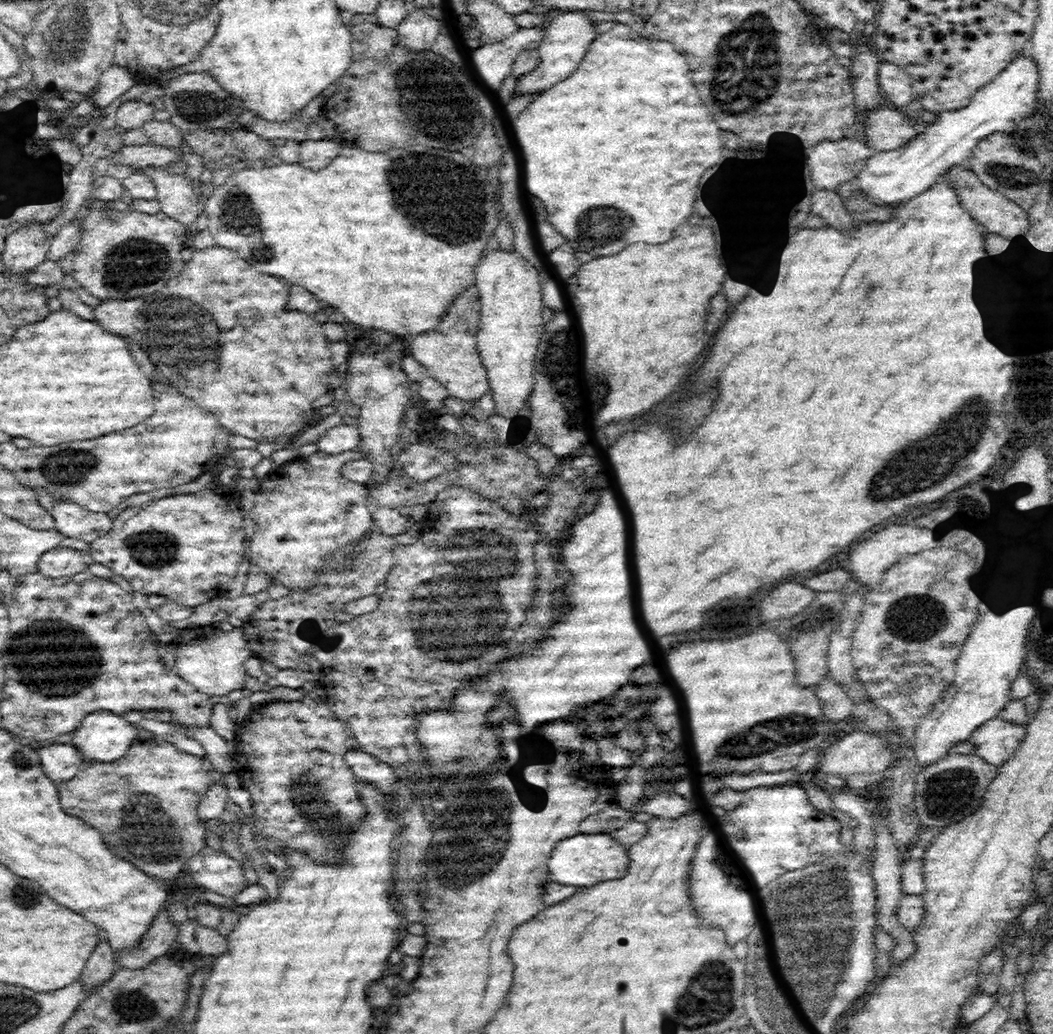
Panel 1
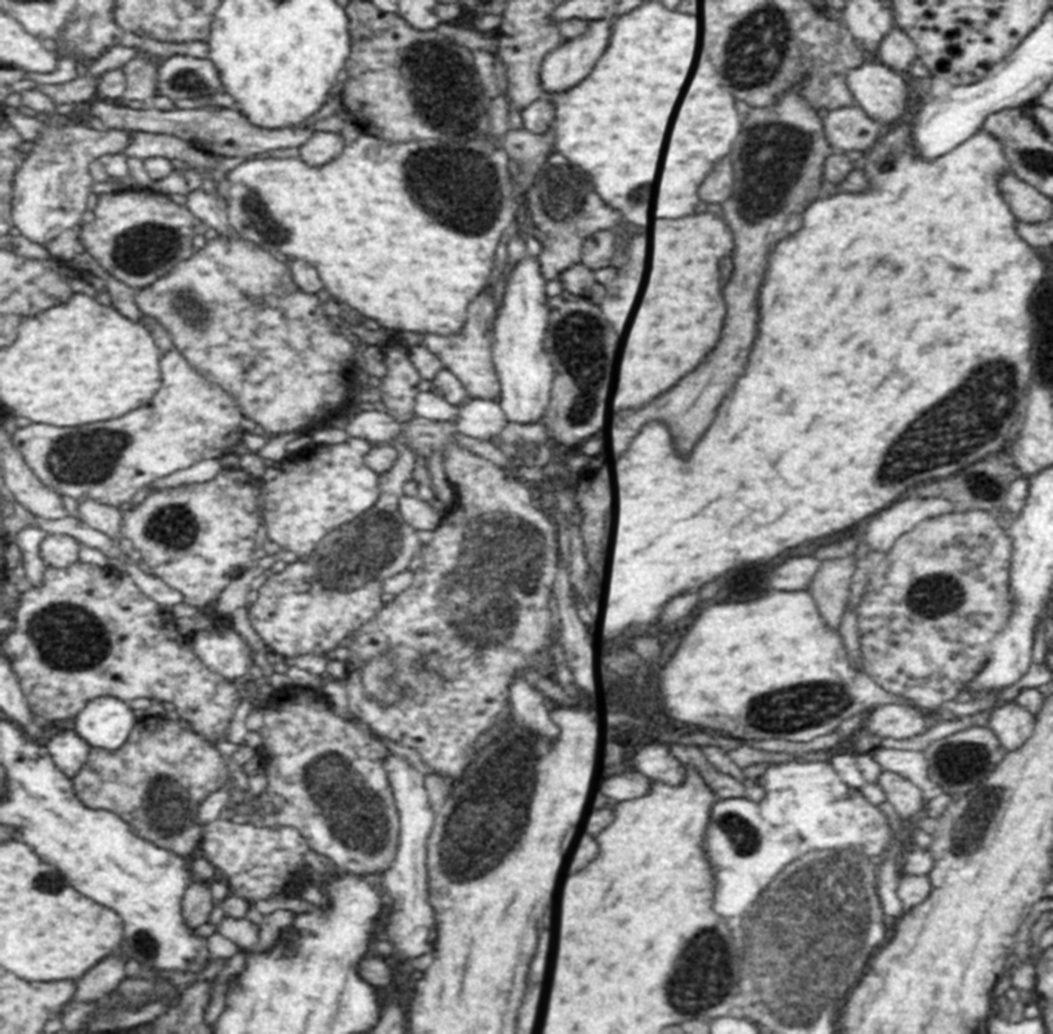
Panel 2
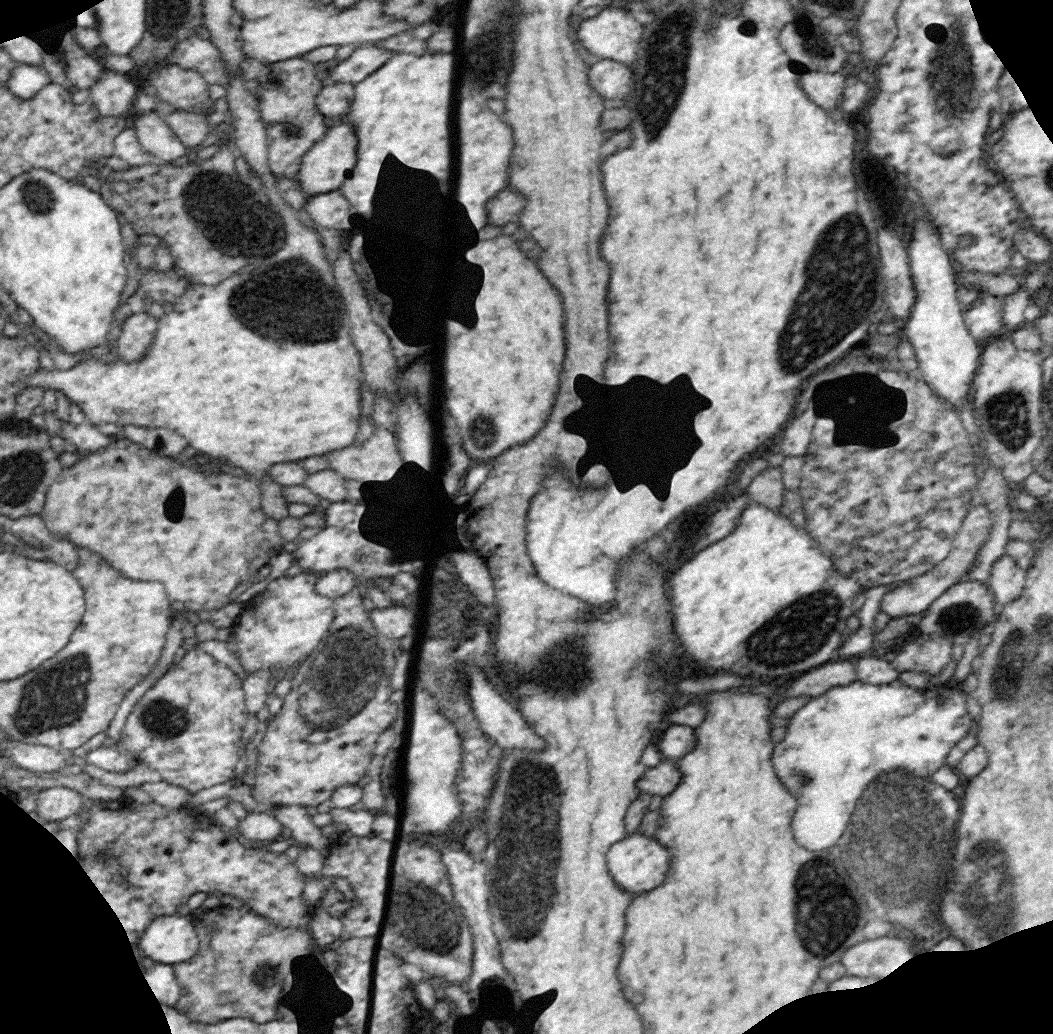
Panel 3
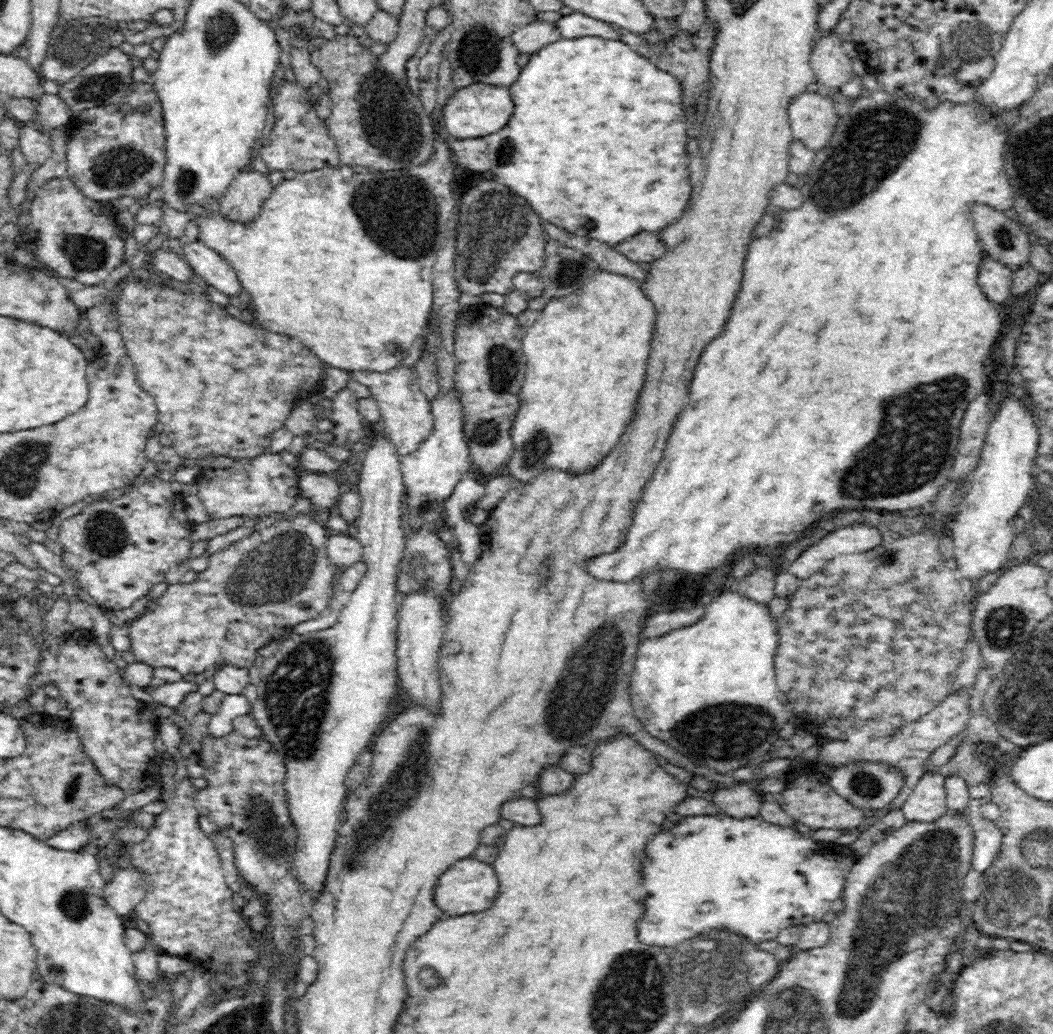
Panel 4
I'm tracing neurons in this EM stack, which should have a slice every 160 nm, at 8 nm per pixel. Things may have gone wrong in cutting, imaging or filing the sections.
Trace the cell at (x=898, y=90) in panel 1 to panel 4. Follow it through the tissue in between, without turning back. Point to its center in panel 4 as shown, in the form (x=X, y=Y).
(x=830, y=66)

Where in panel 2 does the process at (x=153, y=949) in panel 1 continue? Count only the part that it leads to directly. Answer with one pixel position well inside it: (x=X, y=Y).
(x=197, y=904)

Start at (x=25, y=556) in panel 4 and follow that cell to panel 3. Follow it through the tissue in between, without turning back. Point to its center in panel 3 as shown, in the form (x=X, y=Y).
(x=40, y=758)

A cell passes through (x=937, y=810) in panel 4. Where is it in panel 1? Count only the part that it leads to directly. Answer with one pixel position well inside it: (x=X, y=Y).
(x=995, y=741)

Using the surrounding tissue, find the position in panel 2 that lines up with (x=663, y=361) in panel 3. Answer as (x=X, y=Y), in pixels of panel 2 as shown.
(x=784, y=402)

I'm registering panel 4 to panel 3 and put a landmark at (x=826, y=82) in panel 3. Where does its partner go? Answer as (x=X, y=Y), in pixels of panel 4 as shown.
(x=992, y=263)

